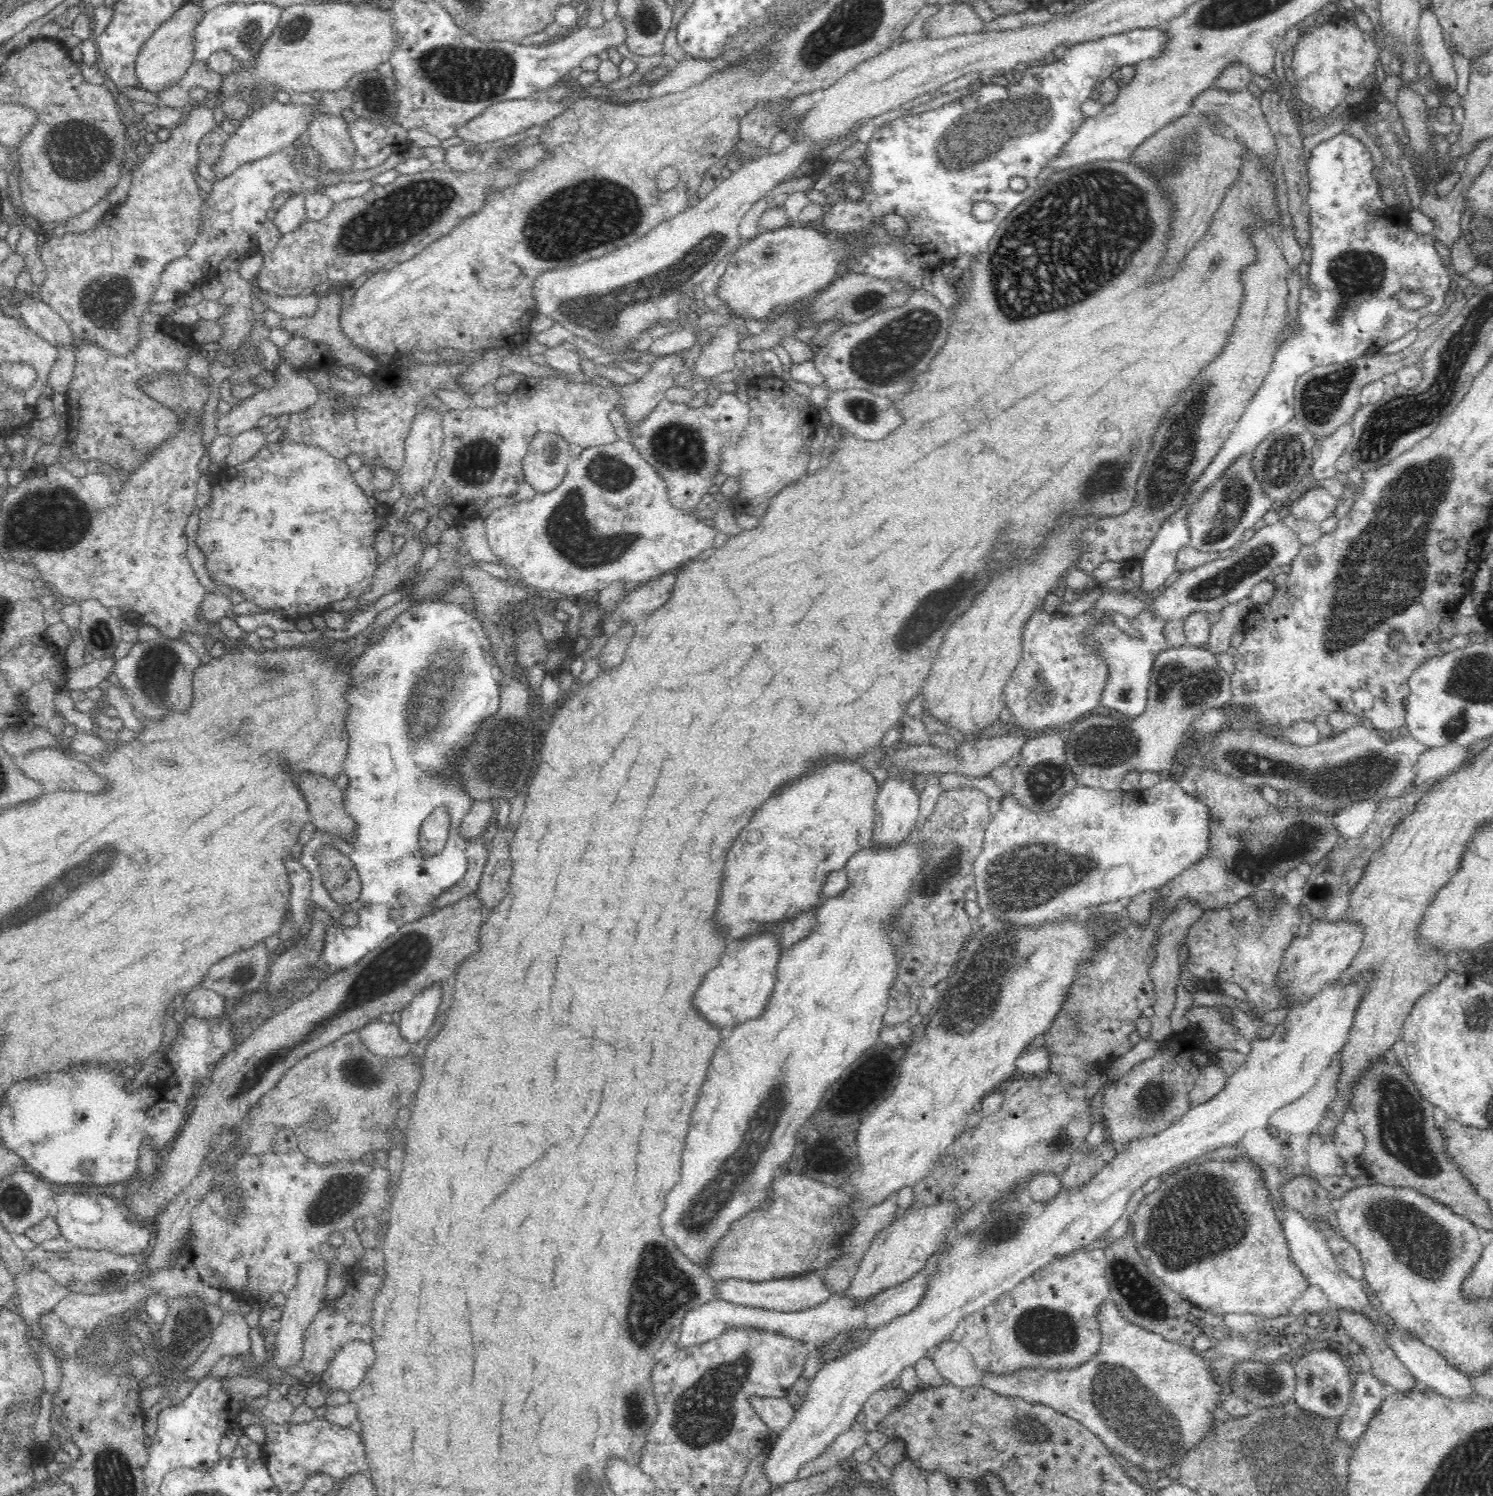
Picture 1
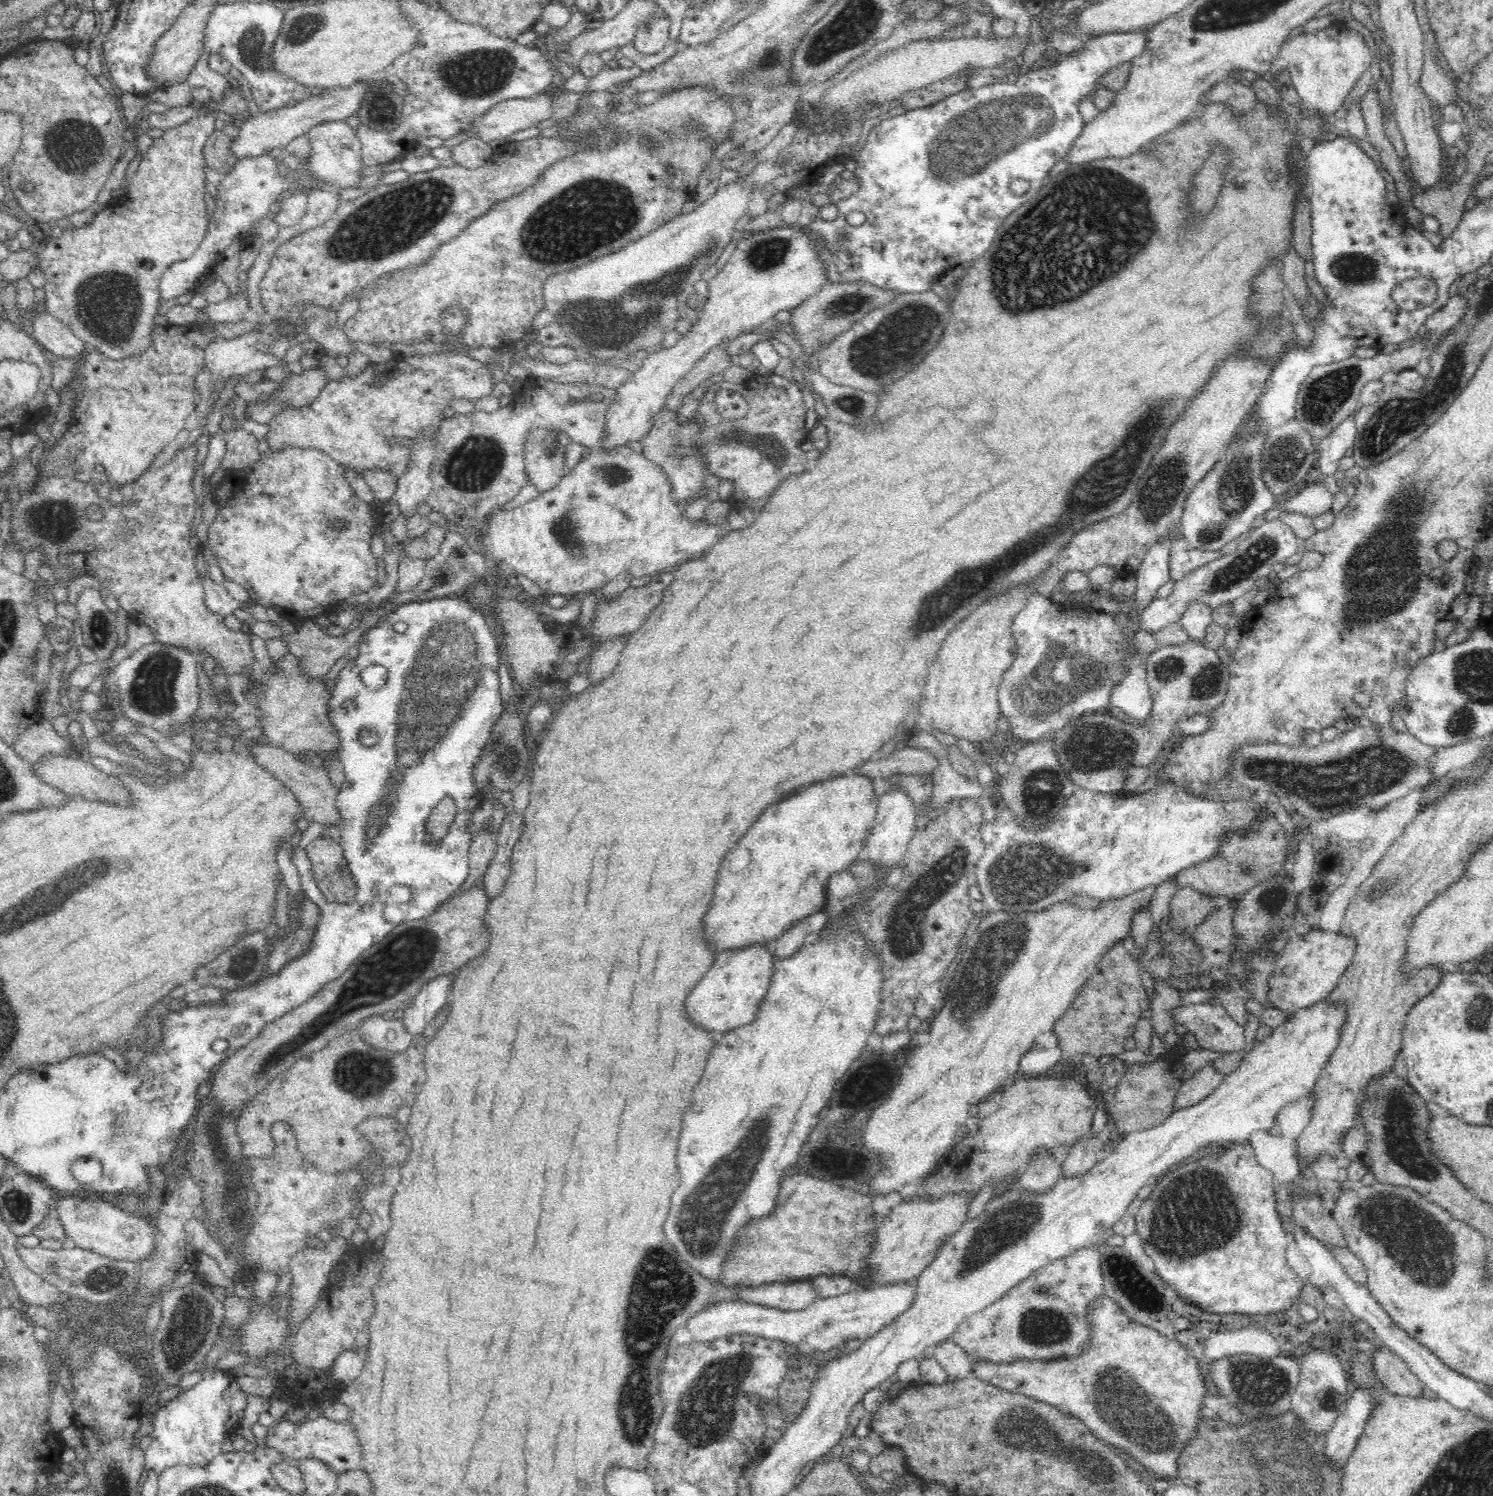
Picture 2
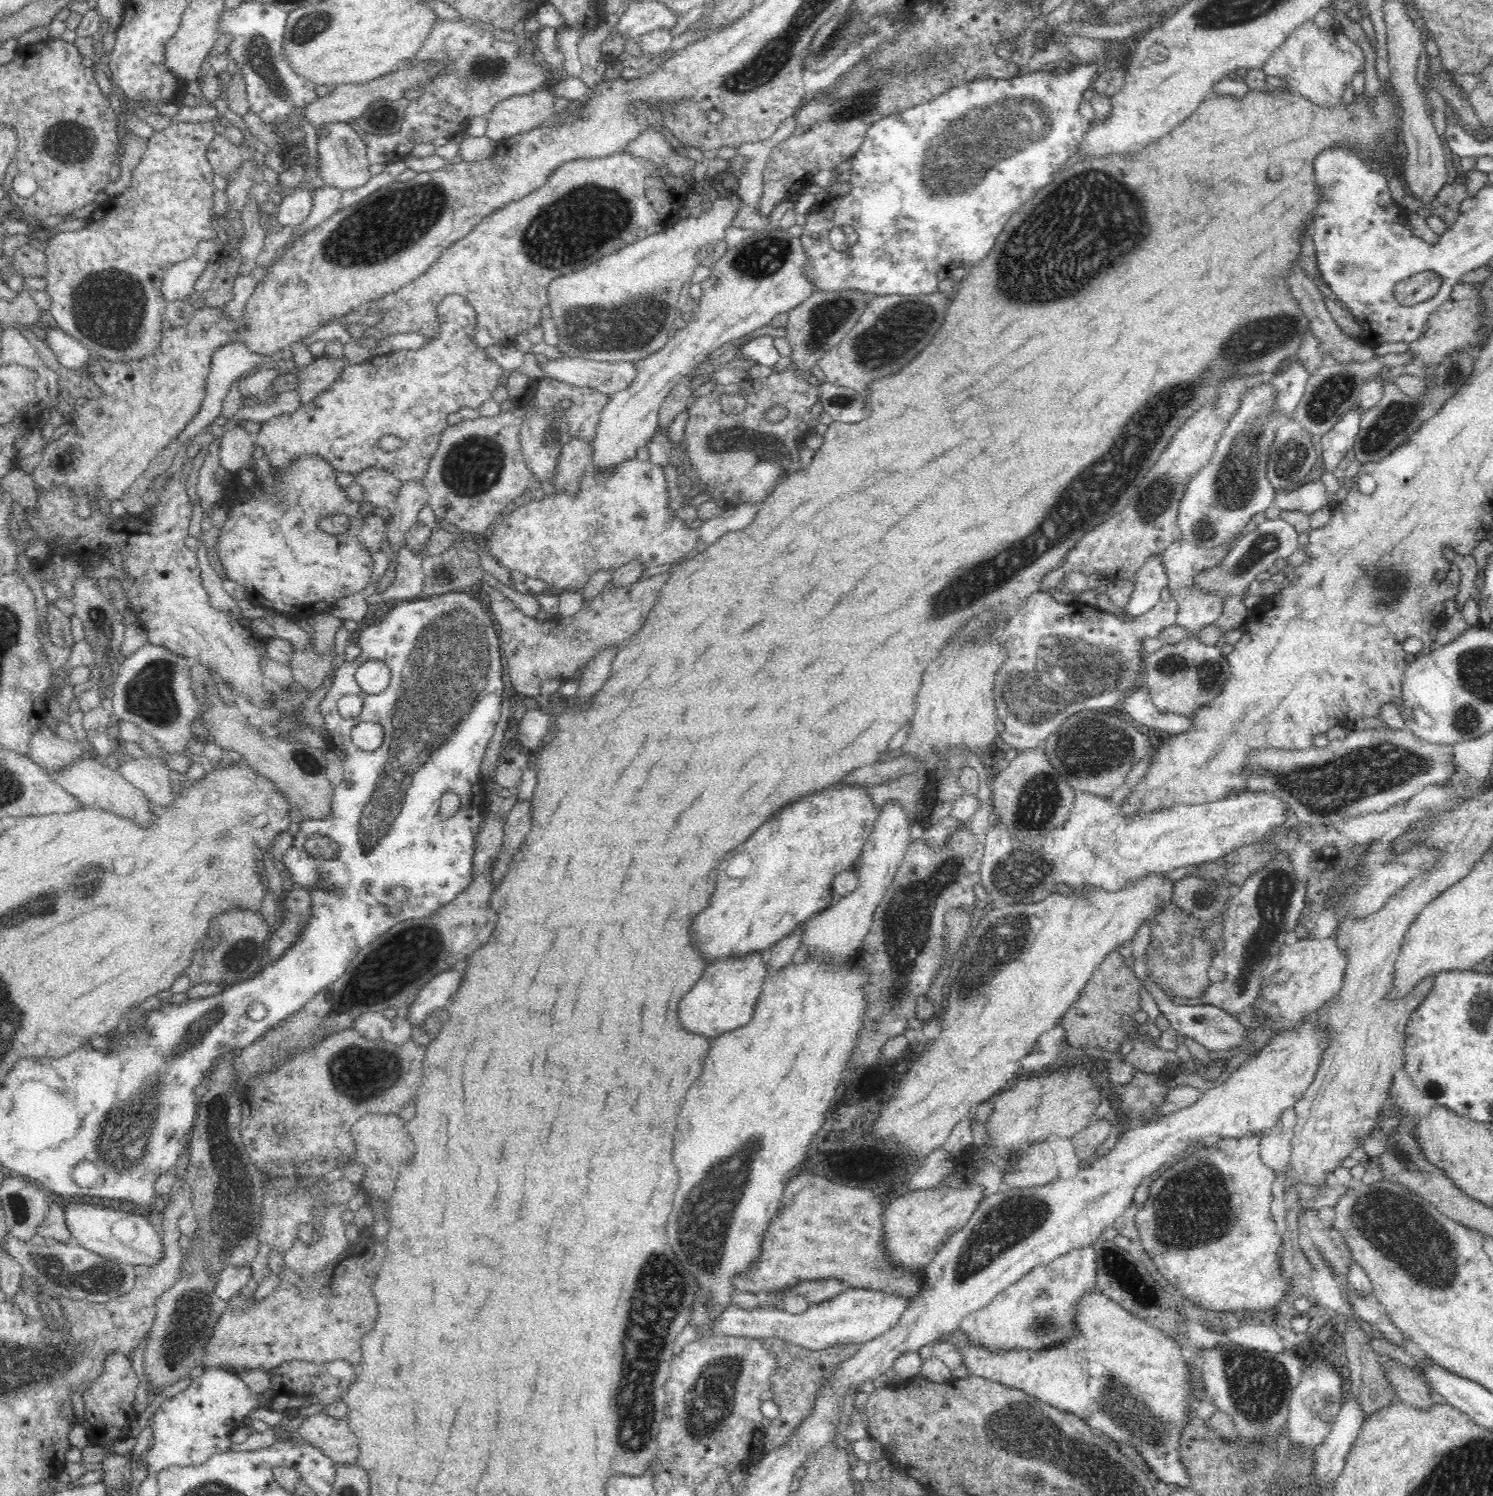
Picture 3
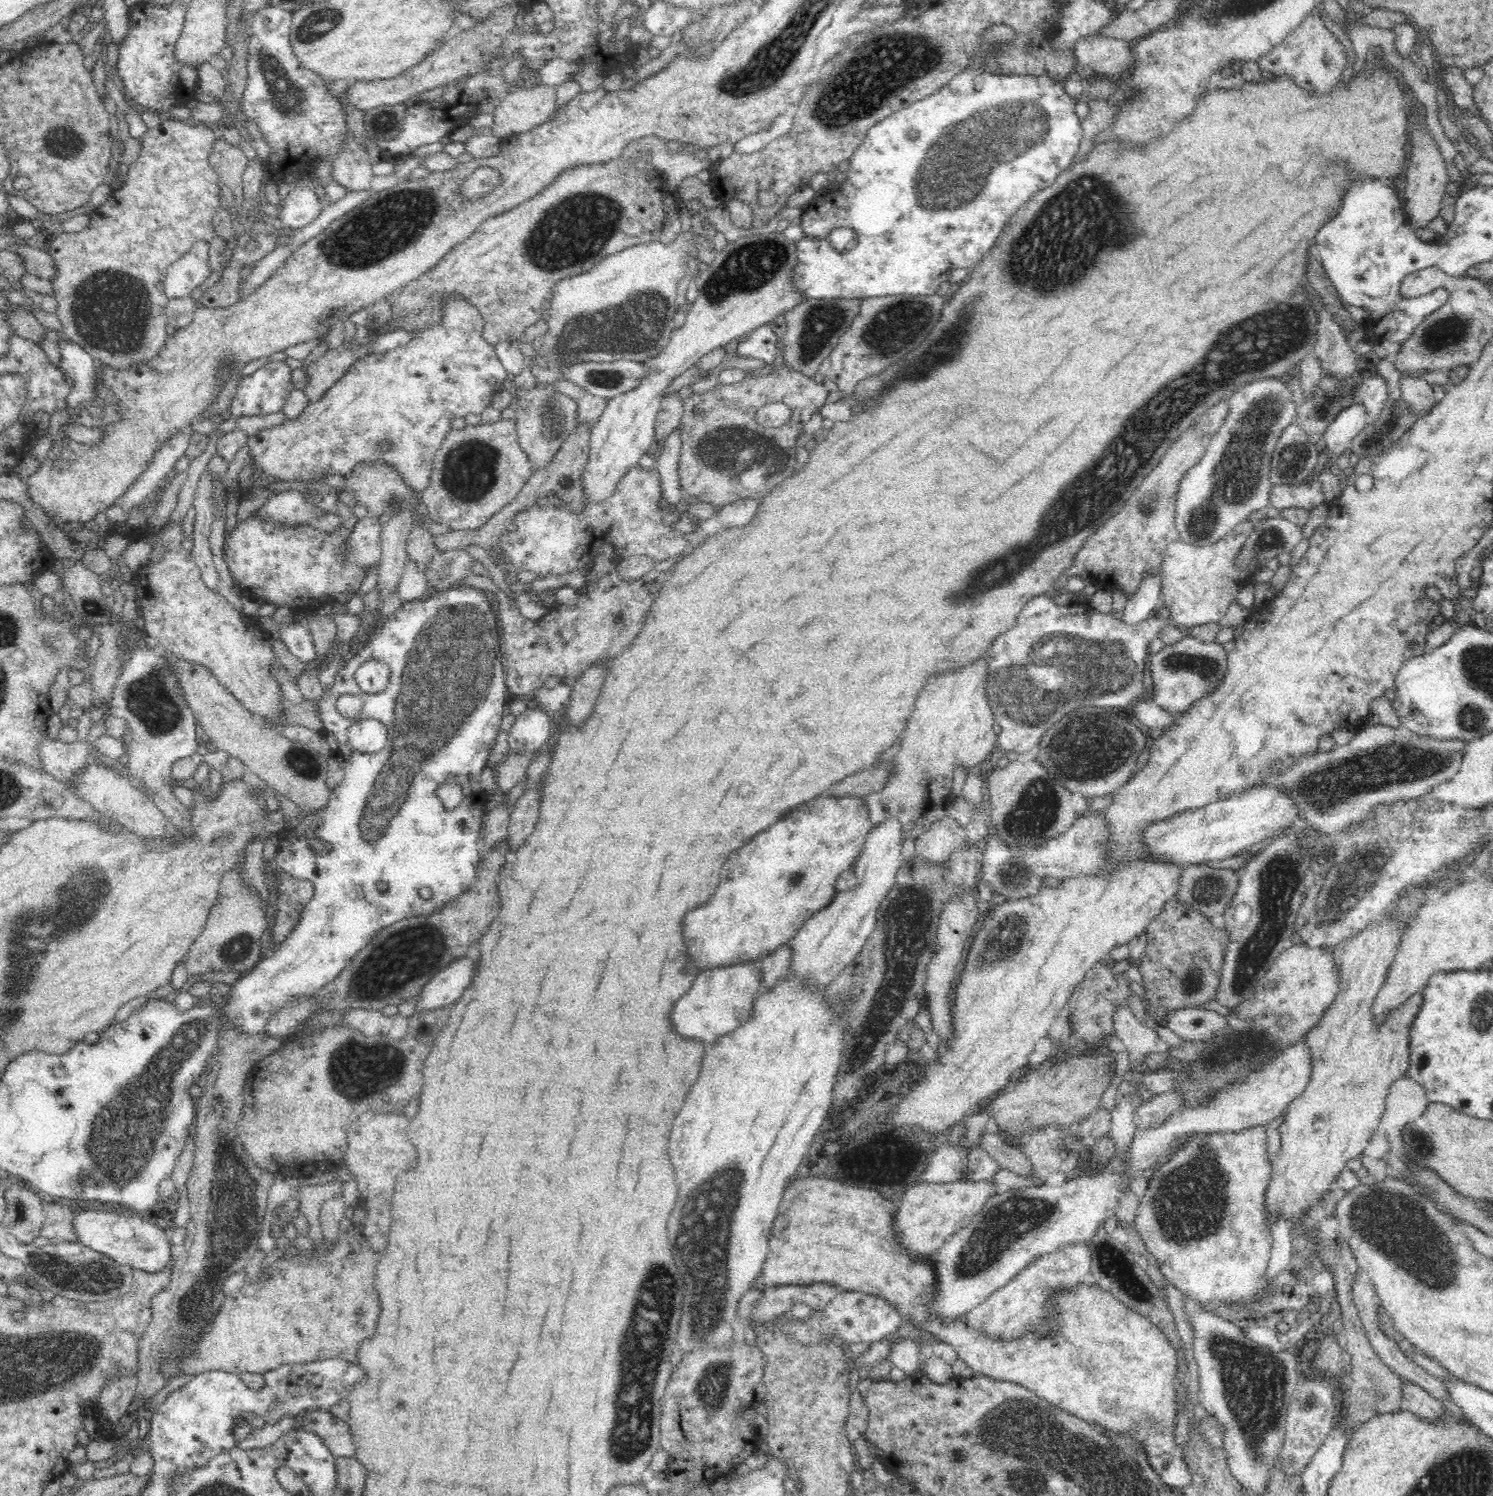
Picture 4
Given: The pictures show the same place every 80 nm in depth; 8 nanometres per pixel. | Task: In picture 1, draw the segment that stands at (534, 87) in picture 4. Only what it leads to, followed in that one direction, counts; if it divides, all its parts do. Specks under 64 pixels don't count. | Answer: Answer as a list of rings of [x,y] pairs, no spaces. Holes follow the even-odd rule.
[[[534,98],[502,101],[488,107],[482,114],[469,120],[465,125],[456,127],[455,131],[457,136],[463,138],[464,141],[469,140],[474,144],[494,142],[494,140],[502,140],[519,132],[522,133],[533,126],[545,125],[556,116],[560,116],[569,105],[570,102],[567,99],[558,102]]]

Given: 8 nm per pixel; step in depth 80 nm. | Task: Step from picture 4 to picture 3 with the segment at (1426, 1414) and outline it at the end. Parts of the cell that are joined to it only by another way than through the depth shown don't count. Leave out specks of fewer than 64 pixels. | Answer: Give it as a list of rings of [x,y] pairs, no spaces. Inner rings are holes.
[[[1382,1359],[1386,1379],[1396,1389],[1396,1395],[1414,1407],[1427,1409],[1435,1402],[1431,1398],[1431,1390],[1425,1386],[1417,1369],[1409,1368],[1395,1360]]]

